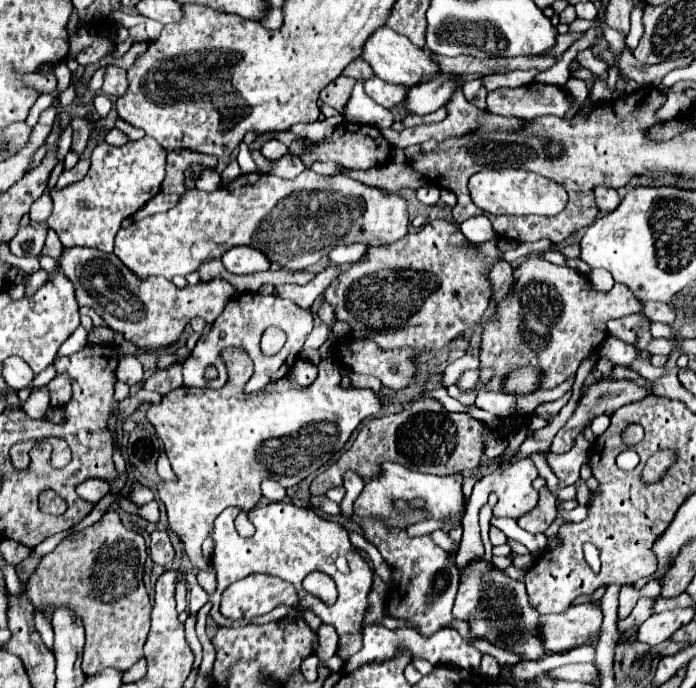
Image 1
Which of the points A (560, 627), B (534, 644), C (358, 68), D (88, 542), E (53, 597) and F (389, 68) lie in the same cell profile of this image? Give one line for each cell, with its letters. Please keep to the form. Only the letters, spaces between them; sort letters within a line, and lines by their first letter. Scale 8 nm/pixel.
A
B
C
D E
F

